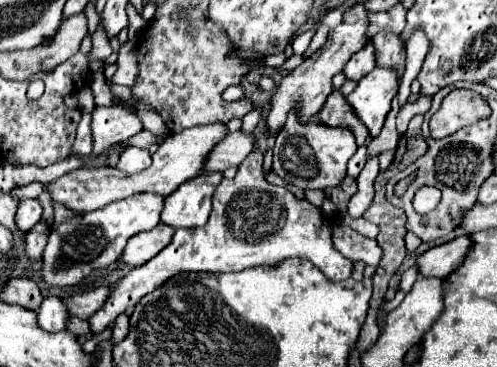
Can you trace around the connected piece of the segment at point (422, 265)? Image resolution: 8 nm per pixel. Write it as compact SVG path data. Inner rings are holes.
M456 237L448 243L434 245L426 253L418 255L416 259L418 273L422 277L446 279L452 271L456 271L462 265L468 253L468 245L470 245L470 237Z

